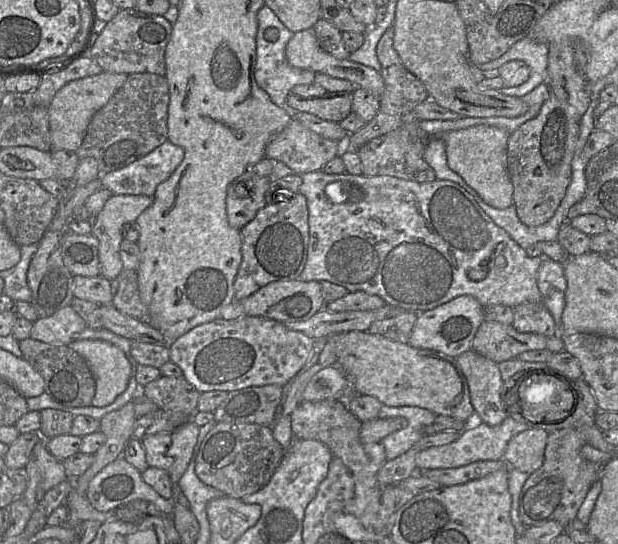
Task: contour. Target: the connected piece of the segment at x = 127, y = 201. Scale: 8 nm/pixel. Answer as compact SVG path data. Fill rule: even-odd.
M112 195L97 216L90 216L91 233L99 242L100 275L109 281L118 278L123 270L120 256L123 224L135 222L152 201L147 195Z

